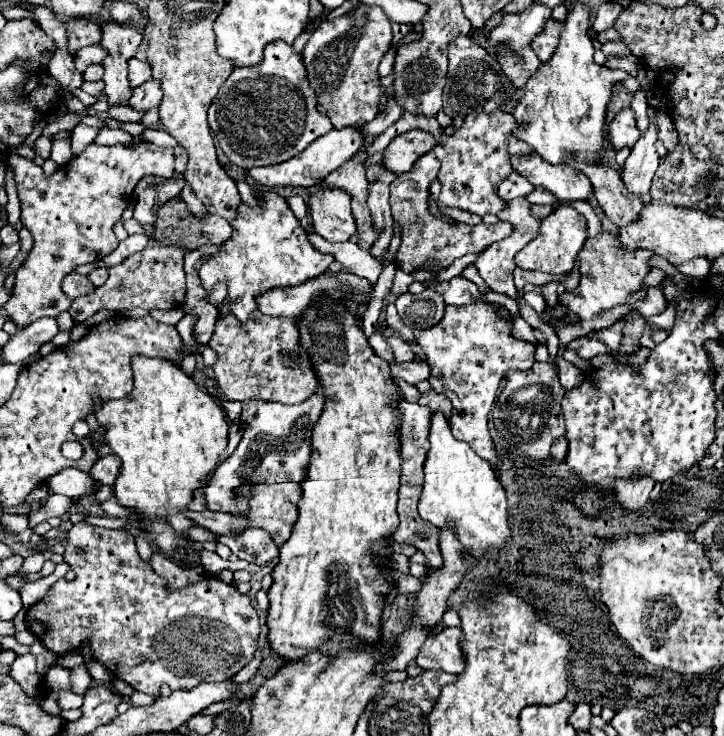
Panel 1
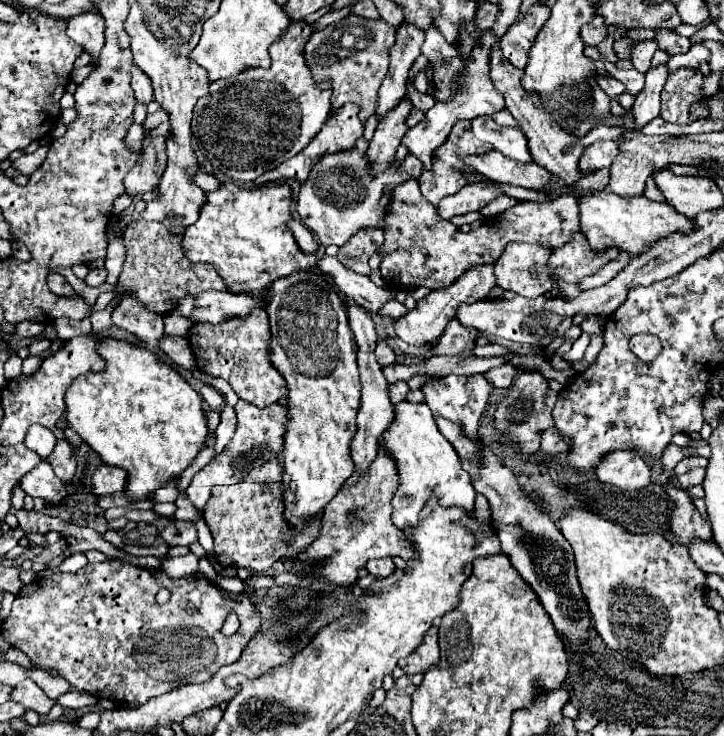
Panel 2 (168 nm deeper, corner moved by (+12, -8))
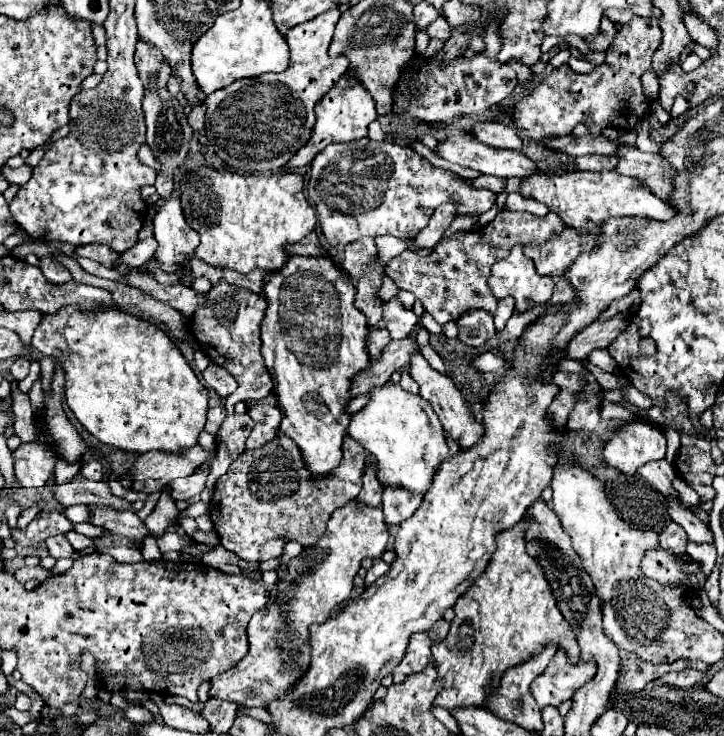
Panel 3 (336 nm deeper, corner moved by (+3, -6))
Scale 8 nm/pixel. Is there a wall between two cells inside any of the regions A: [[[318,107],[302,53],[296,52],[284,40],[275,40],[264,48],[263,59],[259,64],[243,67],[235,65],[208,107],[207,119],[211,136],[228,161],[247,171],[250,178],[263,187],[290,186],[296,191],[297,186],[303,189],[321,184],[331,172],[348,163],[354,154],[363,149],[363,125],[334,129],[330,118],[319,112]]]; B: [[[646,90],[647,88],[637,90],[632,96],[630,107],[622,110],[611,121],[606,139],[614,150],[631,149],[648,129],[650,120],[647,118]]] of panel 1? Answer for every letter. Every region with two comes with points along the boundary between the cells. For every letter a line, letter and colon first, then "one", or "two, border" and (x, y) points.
A: two, border (333, 129), (316, 138), (293, 157), (272, 165), (251, 167), (247, 171)
B: two, border (629, 107), (634, 113), (635, 125), (641, 133)

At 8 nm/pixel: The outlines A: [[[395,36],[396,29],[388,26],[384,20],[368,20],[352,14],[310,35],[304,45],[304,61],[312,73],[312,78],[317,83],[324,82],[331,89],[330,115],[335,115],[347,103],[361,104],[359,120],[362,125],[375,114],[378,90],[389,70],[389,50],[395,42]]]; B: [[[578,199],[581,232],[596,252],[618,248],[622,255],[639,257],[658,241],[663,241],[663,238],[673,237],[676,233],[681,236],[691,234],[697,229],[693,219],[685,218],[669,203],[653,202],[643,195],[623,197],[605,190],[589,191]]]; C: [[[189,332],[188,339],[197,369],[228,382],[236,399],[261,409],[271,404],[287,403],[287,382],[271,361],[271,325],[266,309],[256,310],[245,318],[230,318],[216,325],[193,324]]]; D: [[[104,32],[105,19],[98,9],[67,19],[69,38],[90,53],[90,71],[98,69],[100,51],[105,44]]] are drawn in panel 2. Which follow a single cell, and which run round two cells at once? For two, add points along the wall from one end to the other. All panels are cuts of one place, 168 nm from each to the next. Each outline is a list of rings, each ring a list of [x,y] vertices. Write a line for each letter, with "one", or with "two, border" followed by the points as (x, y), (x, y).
A: one
B: one
C: one
D: one

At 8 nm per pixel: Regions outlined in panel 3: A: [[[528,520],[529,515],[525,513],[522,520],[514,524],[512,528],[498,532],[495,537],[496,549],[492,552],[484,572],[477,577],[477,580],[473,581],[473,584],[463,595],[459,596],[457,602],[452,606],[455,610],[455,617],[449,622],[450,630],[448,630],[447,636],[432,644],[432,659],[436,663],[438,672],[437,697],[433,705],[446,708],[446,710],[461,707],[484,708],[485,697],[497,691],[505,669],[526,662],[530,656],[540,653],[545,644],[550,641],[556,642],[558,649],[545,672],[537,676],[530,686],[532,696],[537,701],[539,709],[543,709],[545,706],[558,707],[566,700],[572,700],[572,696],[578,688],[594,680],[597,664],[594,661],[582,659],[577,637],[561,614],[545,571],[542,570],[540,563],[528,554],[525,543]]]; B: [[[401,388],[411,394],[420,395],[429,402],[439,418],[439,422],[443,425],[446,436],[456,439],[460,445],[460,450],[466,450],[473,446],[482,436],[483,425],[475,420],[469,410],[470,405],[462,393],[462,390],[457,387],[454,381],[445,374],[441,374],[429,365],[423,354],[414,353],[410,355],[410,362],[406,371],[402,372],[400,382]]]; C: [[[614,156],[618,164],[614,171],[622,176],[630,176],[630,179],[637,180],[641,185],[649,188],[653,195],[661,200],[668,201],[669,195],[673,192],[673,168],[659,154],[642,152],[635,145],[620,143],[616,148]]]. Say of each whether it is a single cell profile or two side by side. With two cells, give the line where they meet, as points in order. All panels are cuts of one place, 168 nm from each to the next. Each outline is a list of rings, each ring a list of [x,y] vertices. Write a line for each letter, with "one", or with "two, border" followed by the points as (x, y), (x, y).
A: two, border (558, 649), (561, 648), (568, 658), (574, 662), (581, 659)
B: two, border (407, 370), (407, 373), (418, 385), (420, 394)
C: one

